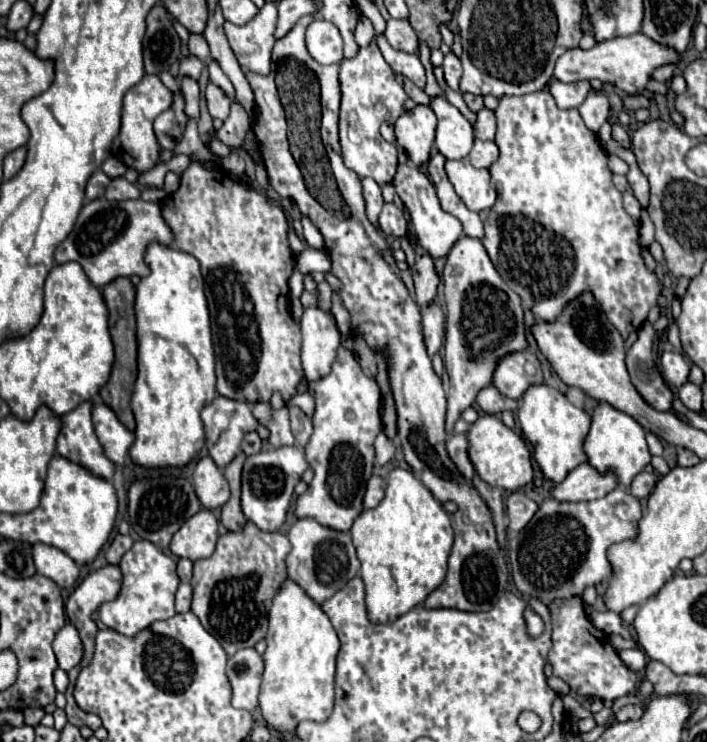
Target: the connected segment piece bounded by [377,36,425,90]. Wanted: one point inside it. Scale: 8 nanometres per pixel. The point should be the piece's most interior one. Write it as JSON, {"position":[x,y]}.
{"position":[409,65]}

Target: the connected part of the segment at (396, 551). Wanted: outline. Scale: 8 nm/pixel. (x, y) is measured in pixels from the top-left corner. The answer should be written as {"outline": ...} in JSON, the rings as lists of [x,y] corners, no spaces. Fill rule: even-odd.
{"outline":[[[395,468],[387,480],[385,498],[377,508],[363,510],[361,516],[351,526],[351,538],[357,548],[357,558],[361,562],[359,576],[365,584],[365,604],[367,616],[373,624],[389,624],[399,616],[407,614],[411,608],[421,604],[443,580],[447,574],[447,558],[453,546],[453,528],[449,514],[443,510],[441,502],[423,486],[423,482],[403,468]]]}

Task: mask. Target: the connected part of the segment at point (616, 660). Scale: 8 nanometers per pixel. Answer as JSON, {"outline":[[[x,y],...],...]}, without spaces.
{"outline":[[[579,596],[553,600],[547,604],[547,608],[551,612],[553,624],[553,646],[549,650],[549,662],[553,666],[553,674],[565,680],[571,692],[577,692],[585,698],[595,696],[601,700],[615,700],[637,692],[639,680],[635,672],[621,662],[617,652],[609,644],[609,636],[589,622],[583,600]]]}

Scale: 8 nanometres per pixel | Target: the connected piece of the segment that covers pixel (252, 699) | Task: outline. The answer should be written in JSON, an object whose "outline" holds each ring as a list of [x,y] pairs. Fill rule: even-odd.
{"outline":[[[243,648],[227,660],[227,678],[233,688],[233,706],[255,710],[263,676],[263,656],[255,648]]]}

